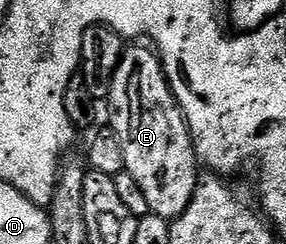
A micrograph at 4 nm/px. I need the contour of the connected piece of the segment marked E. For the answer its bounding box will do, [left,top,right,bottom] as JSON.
[108,43,200,222]

